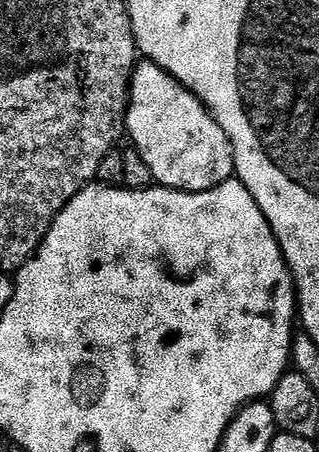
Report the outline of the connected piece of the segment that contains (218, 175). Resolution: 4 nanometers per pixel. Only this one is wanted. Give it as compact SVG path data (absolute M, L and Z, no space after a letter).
M142 61L135 66L130 78L130 106L126 109L125 130L132 142L133 150L148 161L155 184L171 187L174 191L207 191L224 181L235 178L234 150L220 125L210 115L210 110L198 100L176 77L172 77L163 67Z

